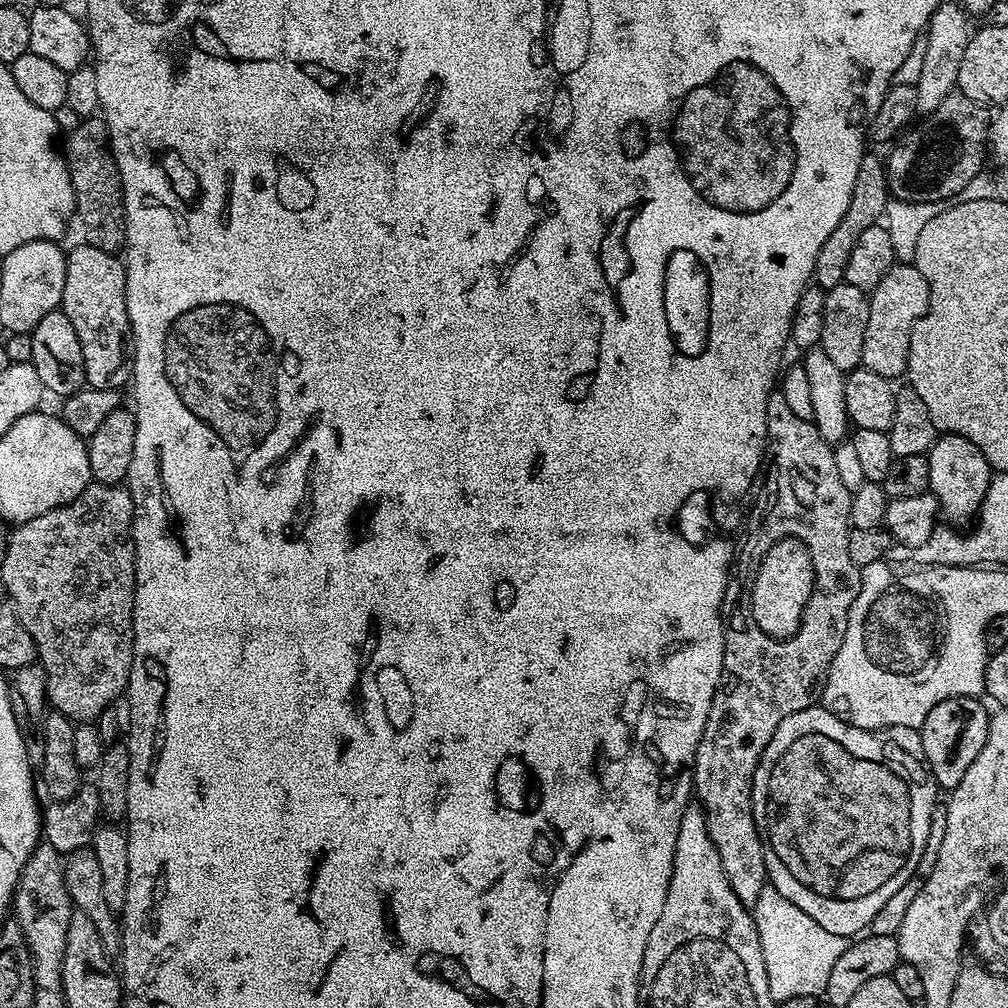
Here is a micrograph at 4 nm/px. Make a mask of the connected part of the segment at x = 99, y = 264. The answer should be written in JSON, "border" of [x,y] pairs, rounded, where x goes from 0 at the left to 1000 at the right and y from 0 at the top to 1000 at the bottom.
{"border":[[[79,240],[76,246],[67,246],[63,255],[65,260],[65,284],[62,284],[60,306],[69,315],[73,328],[81,345],[83,360],[83,375],[88,385],[122,386],[131,376],[131,354],[133,342],[131,339],[131,320],[125,308],[125,272],[123,258],[118,253],[97,248],[93,243]]]}

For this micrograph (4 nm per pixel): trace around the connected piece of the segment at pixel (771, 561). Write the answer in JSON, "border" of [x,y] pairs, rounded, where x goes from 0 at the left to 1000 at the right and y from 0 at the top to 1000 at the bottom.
{"border":[[[779,533],[768,540],[750,563],[748,581],[744,591],[745,616],[757,628],[772,635],[782,635],[793,628],[809,587],[809,567],[803,546],[794,535]]]}

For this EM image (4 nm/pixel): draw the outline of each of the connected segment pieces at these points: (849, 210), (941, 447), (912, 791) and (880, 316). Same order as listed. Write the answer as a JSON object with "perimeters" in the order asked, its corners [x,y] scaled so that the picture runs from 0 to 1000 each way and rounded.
{"perimeters":[[[[854,154],[851,165],[851,177],[847,185],[847,192],[843,196],[843,204],[839,204],[839,212],[835,212],[835,220],[819,236],[813,251],[810,253],[810,268],[808,271],[808,282],[811,286],[823,287],[837,281],[840,261],[847,249],[847,242],[863,224],[874,221],[877,217],[877,209],[881,203],[883,191],[881,189],[881,168],[878,160],[869,155]]],[[[937,431],[925,439],[919,451],[923,458],[923,487],[933,499],[936,515],[944,522],[967,517],[986,471],[974,446],[958,435]]],[[[807,700],[792,708],[784,708],[784,712],[780,712],[776,720],[768,724],[768,732],[764,732],[746,773],[746,807],[760,851],[762,877],[770,881],[772,887],[776,887],[776,891],[792,899],[796,907],[804,907],[804,911],[808,911],[808,915],[812,915],[815,923],[842,931],[856,926],[864,918],[867,907],[871,907],[877,896],[909,866],[911,851],[915,851],[915,843],[923,827],[925,803],[931,798],[929,786],[931,787],[931,779],[921,763],[919,748],[915,744],[915,732],[910,723],[849,722],[831,713],[828,706],[821,706],[816,700]]],[[[890,260],[884,268],[871,280],[869,287],[861,295],[863,304],[863,319],[859,319],[859,339],[855,339],[854,362],[859,367],[867,367],[867,371],[875,371],[875,375],[889,379],[901,368],[901,348],[903,347],[903,331],[910,317],[921,310],[923,288],[919,276],[909,267],[908,261]]]]}

